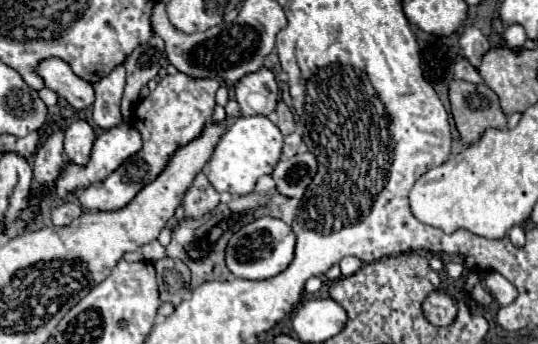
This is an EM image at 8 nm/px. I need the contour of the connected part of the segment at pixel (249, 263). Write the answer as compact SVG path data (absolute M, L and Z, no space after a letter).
M260 217L236 231L226 245L226 267L242 279L268 279L284 271L294 259L294 233L276 217Z

